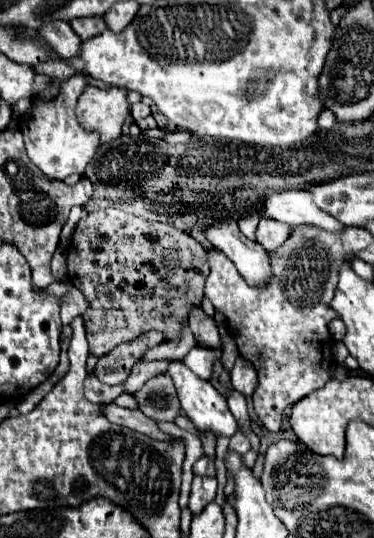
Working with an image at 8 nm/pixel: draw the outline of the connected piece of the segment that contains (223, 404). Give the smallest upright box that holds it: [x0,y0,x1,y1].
[169,362,237,438]

